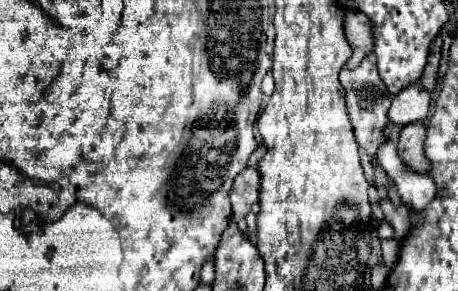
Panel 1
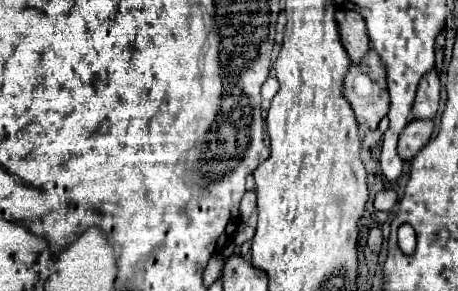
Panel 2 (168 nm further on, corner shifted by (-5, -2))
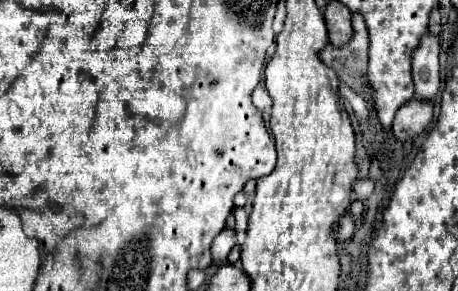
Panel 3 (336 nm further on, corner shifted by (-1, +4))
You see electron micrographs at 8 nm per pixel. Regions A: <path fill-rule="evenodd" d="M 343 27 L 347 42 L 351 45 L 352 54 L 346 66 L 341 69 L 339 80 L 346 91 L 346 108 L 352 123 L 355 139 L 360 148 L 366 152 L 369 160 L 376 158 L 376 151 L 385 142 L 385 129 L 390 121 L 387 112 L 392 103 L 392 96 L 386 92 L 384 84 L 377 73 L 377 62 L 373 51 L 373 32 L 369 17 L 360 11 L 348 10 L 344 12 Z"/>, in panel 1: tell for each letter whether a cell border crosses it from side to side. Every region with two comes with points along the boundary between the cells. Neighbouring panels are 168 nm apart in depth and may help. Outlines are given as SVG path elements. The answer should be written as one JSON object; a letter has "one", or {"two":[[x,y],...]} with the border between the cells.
{"A":{"two":[[371,54],[367,54],[352,69],[345,66]]}}

